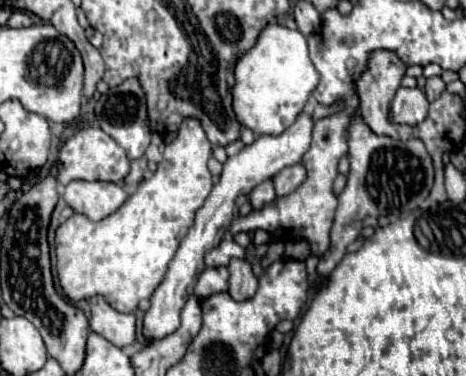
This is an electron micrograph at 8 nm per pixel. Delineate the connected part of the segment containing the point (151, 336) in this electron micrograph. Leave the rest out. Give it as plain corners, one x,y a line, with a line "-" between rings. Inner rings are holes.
300,113
296,117
296,121
282,135
276,135
276,137
260,135
252,145
244,147
238,155
228,157
228,161
224,163
220,181
214,185
214,189
212,189
210,197
206,199
204,207
198,209
192,229
182,239
174,259
170,261
170,267
166,271
164,281
158,285
158,289
154,291
154,295
150,299
150,309
144,315
144,329
142,329
146,343
152,343
156,339
164,339
166,335
174,333
180,327
180,311
182,311
184,303
188,301
188,297
194,293
194,285
196,285
200,273
206,267
204,265
204,255
210,249
214,249
222,241
222,237
226,235
230,219
232,219
232,215
236,211
234,199
238,195
250,195
250,191
258,183
262,183
264,179
274,177
284,167
300,163
304,153
310,147
312,127
314,127
314,119
310,115
306,115
306,113

